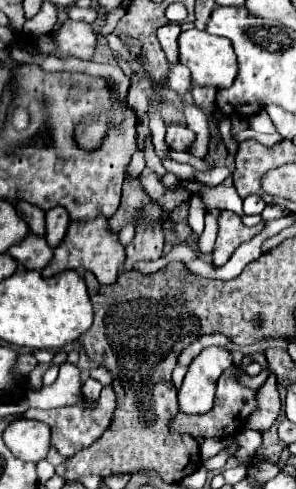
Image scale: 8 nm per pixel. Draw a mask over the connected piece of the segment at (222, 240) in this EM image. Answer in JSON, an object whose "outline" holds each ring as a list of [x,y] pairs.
{"outline":[[[223,211],[219,217],[219,233],[217,233],[217,241],[215,241],[215,249],[213,249],[213,263],[215,265],[223,265],[229,261],[229,257],[233,255],[233,251],[249,241],[253,235],[261,233],[265,227],[265,223],[259,223],[255,227],[245,227],[239,219],[237,213],[233,211]]]}

